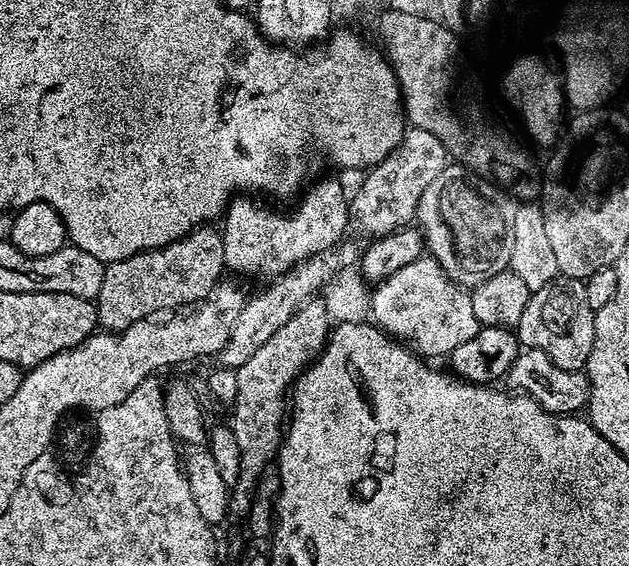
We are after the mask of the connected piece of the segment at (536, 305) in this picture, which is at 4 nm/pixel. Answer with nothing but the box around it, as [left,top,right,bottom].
[516,283,594,373]

